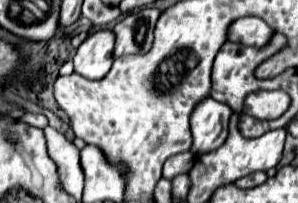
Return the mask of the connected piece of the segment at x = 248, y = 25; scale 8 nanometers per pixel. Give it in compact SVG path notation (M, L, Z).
M239 18L229 28L229 40L243 46L265 46L273 38L273 30L261 18Z

